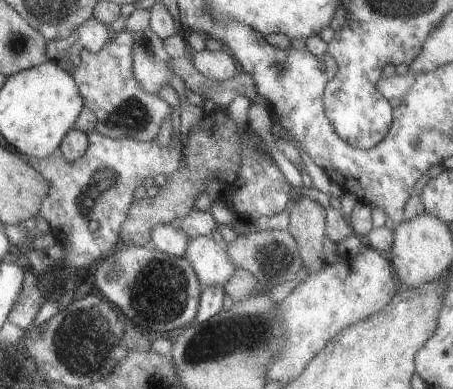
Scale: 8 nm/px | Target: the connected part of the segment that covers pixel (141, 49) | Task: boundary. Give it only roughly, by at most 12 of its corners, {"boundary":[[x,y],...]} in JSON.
{"boundary":[[132,33],[132,72],[147,92],[169,88],[174,74],[163,40]]}

